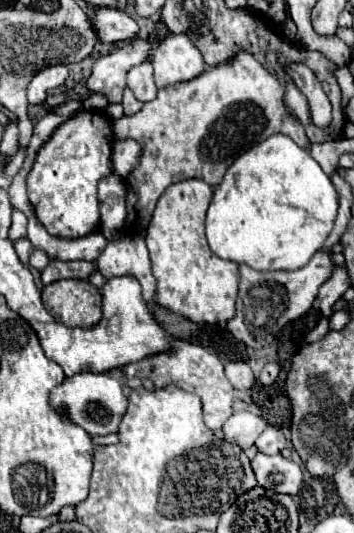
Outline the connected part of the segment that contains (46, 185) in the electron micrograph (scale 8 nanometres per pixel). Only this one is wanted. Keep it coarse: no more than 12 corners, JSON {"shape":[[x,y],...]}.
{"shape":[[79,110],[37,152],[27,194],[51,236],[101,230],[113,120]]}

